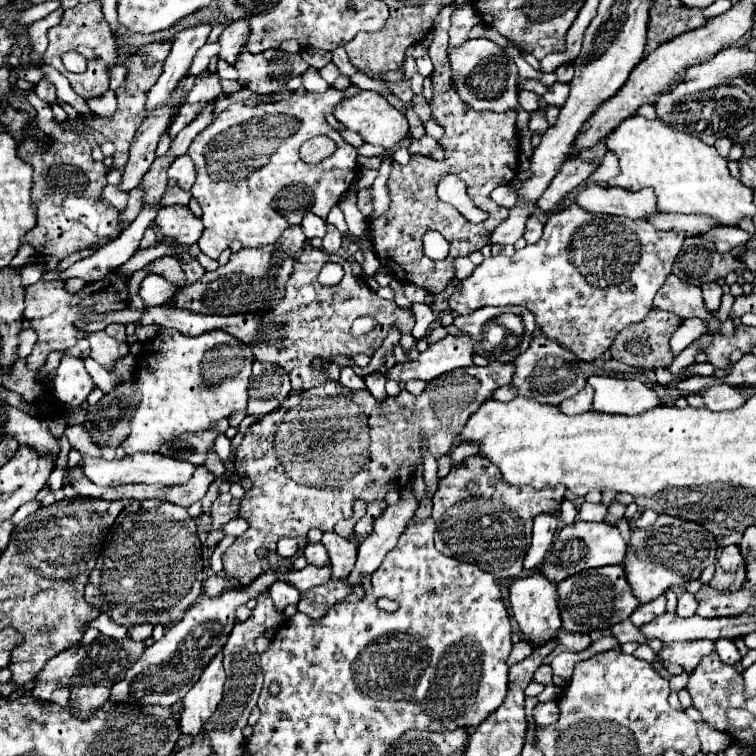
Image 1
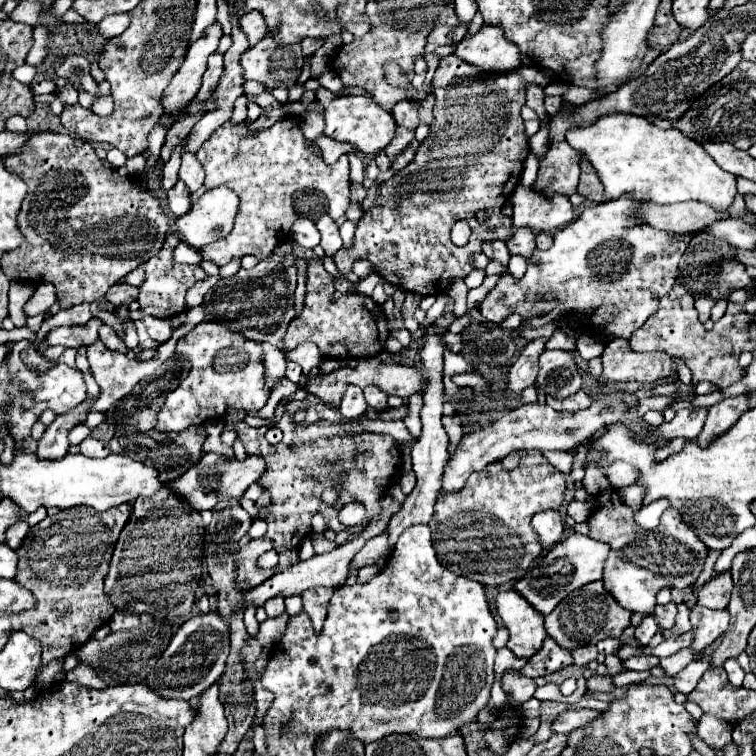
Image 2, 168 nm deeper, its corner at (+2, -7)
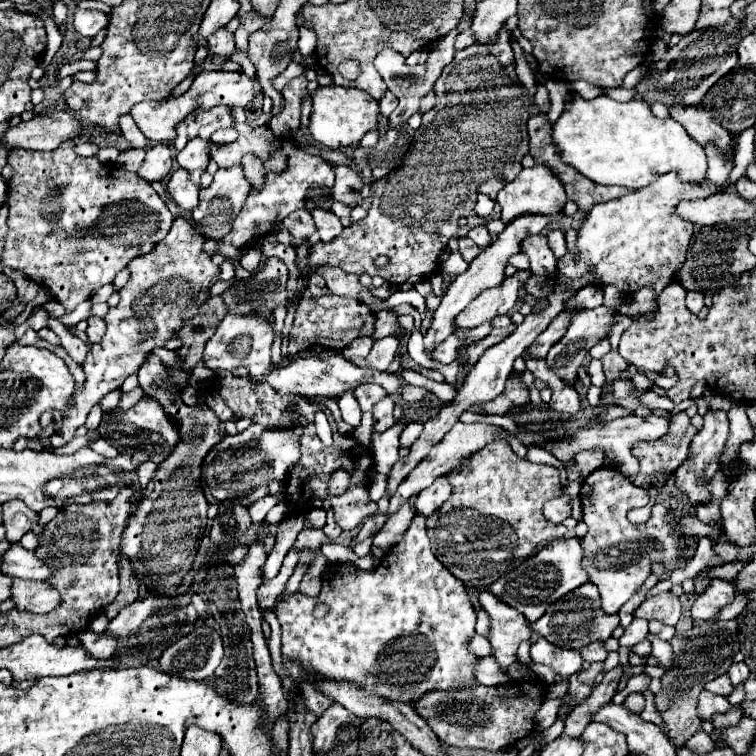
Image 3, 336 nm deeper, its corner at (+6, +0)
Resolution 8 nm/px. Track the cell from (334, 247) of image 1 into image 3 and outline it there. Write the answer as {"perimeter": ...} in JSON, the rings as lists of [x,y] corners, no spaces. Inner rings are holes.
{"perimeter":[[[315,208],[311,214],[313,214],[313,218],[315,218],[317,232],[319,232],[319,236],[321,236],[323,242],[331,242],[331,240],[343,230],[341,220],[339,220],[331,210]]]}

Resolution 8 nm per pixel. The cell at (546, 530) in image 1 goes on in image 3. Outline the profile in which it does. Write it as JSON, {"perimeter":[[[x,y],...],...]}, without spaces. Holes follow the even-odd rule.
{"perimeter":[[[553,498],[553,500],[545,502],[543,516],[545,516],[545,520],[549,520],[553,524],[561,524],[567,516],[571,516],[569,500],[567,498]]]}

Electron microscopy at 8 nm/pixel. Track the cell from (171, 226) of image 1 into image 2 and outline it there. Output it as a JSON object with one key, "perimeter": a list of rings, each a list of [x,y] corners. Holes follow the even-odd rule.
{"perimeter":[[[225,185],[205,191],[193,209],[177,219],[179,237],[193,249],[201,249],[211,241],[225,239],[235,223],[239,197]]]}

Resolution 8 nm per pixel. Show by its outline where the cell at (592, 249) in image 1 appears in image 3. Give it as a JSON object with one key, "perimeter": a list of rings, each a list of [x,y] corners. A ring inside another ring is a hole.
{"perimeter":[[[707,144],[705,152],[709,160],[707,180],[711,180],[707,188],[699,184],[683,184],[675,178],[675,172],[667,172],[657,176],[657,180],[649,186],[633,190],[627,196],[595,204],[577,228],[575,248],[579,256],[575,258],[575,254],[567,250],[567,254],[557,260],[555,280],[559,284],[567,284],[567,280],[575,280],[591,272],[595,282],[615,286],[623,296],[633,296],[643,286],[653,286],[655,296],[659,296],[659,292],[663,292],[663,288],[673,280],[677,268],[683,266],[689,238],[695,232],[695,226],[675,216],[675,206],[687,198],[715,194],[719,184],[727,184],[733,168],[733,162],[725,162],[723,154],[713,144]]]}

